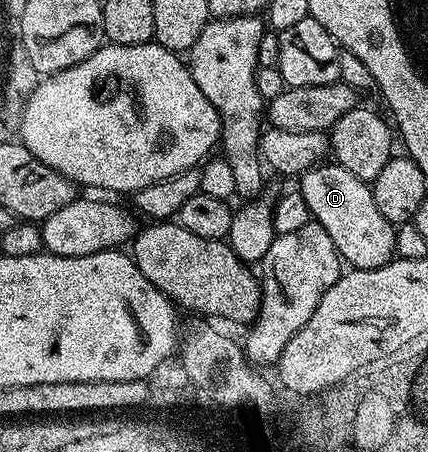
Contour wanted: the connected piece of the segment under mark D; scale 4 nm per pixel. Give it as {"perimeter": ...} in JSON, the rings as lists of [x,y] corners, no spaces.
{"perimeter":[[[317,164],[299,175],[298,189],[306,200],[309,215],[334,240],[336,253],[351,269],[382,268],[396,253],[396,226],[374,204],[369,183],[358,180],[354,172],[335,164]]]}

